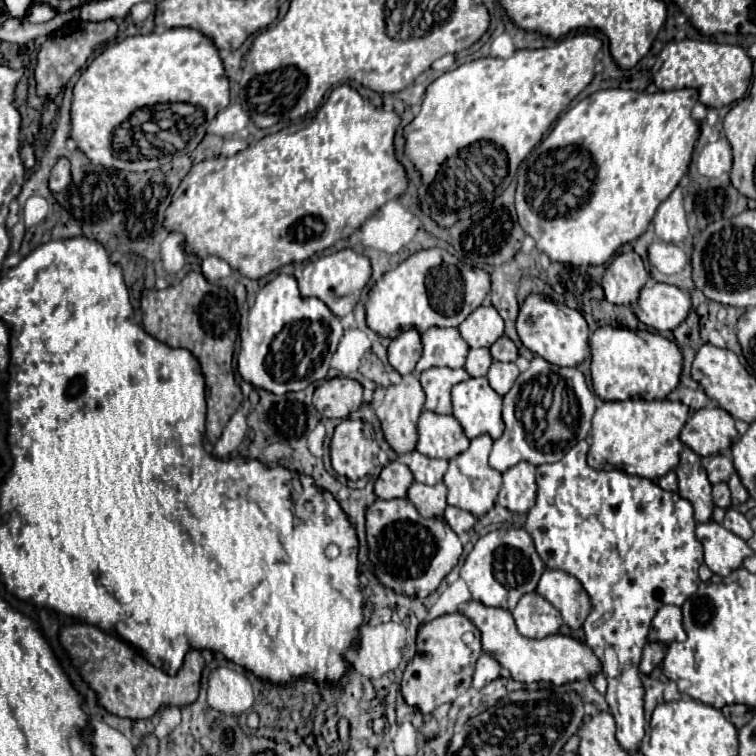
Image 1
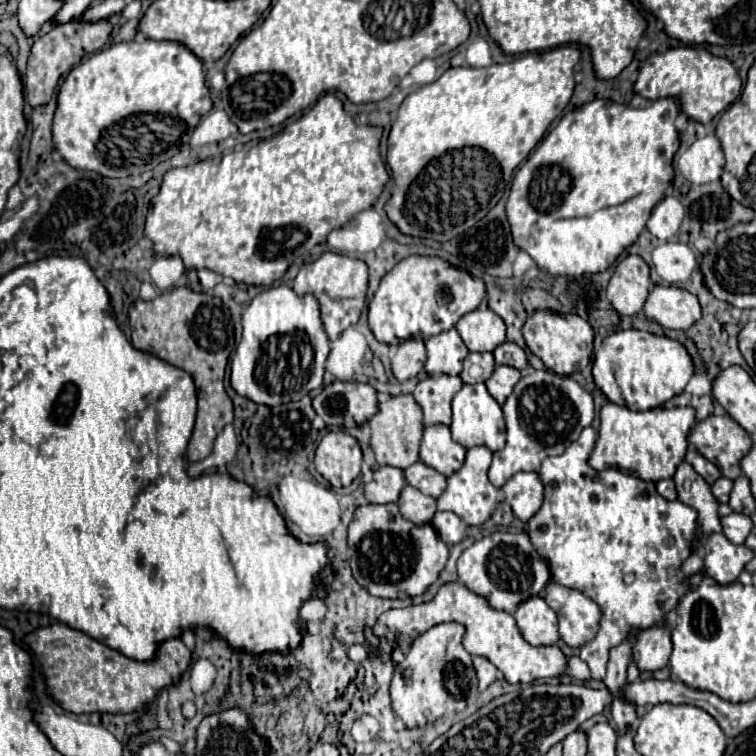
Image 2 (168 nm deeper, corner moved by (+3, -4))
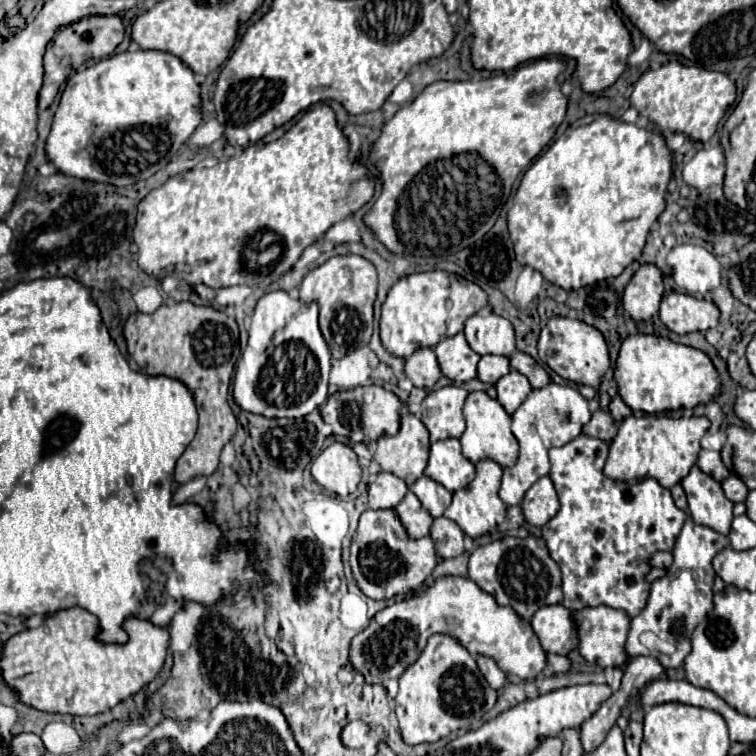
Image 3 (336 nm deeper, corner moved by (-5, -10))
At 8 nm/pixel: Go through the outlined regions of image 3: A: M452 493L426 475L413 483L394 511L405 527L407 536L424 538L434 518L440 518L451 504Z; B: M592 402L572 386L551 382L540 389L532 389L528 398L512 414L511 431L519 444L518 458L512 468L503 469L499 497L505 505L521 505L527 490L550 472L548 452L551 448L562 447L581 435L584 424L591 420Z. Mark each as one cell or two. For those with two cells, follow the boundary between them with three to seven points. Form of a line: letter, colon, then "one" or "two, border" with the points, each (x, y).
A: two, border (409, 489), (420, 504), (433, 519)
B: one

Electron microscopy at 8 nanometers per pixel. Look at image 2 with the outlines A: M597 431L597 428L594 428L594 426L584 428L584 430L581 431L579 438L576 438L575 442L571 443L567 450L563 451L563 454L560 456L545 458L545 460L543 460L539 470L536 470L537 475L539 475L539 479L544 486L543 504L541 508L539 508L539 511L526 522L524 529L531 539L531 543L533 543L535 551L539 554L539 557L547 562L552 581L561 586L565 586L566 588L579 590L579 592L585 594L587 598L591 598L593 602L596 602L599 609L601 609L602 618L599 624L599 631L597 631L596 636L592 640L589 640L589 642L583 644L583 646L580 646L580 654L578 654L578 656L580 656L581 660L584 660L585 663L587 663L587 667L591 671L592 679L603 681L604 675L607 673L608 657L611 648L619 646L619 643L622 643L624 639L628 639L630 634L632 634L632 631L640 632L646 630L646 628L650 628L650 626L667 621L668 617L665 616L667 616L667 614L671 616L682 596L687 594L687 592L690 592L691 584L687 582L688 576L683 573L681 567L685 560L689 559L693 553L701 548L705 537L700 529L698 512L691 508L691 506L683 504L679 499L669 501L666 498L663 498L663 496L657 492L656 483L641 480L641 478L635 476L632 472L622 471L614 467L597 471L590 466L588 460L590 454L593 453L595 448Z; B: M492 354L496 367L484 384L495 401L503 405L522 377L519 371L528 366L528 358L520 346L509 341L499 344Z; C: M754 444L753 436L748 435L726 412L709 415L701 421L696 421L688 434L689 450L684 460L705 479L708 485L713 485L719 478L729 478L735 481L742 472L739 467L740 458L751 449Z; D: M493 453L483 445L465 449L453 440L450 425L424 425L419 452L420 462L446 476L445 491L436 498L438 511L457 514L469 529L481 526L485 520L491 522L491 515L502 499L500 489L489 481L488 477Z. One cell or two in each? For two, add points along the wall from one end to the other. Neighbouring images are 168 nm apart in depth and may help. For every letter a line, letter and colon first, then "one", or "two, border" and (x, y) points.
A: one
B: two, border (496, 365), (511, 365), (520, 370)
C: two, border (691, 448), (695, 448), (711, 461), (718, 468), (722, 476)
D: two, border (467, 449), (462, 464), (446, 477)

